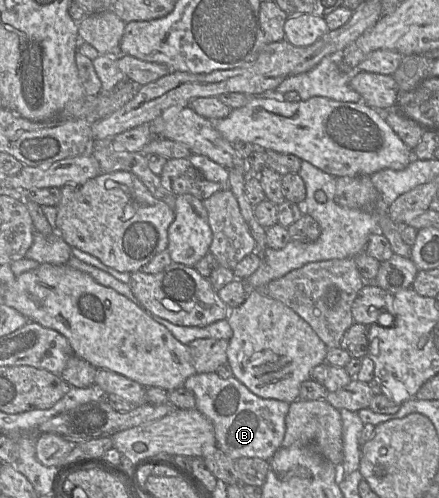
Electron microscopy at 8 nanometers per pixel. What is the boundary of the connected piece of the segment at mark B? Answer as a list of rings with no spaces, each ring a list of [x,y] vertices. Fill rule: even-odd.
[[[216,372],[196,373],[182,387],[195,395],[196,409],[213,424],[217,447],[233,460],[240,457],[270,460],[282,447],[290,403],[261,398],[234,376],[223,379]]]

